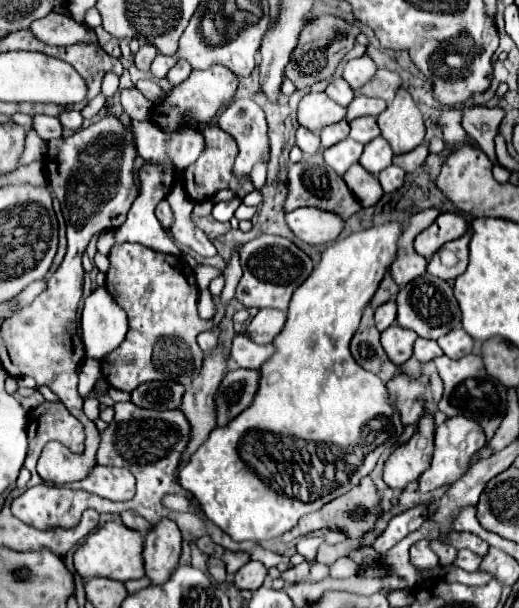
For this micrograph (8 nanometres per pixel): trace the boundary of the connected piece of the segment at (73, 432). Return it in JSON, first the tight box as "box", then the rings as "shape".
{"box":[26,402,84,484],"shape":[[[42,402],[38,408],[28,412],[28,456],[26,456],[26,468],[30,468],[32,478],[28,484],[42,484],[44,480],[38,476],[36,472],[36,460],[44,448],[46,442],[50,440],[58,440],[64,446],[69,448],[74,454],[82,454],[84,452],[84,428],[82,424],[66,410],[66,406],[62,402]]]}

